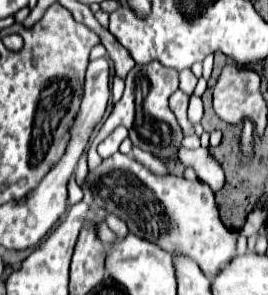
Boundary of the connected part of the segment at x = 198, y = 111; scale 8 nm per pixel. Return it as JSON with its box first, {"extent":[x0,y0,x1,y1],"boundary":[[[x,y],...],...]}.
{"extent":[187,94,204,124],"boundary":[[[194,94],[190,96],[187,113],[189,120],[193,124],[200,123],[204,113],[204,107],[201,97],[198,97]]]}

